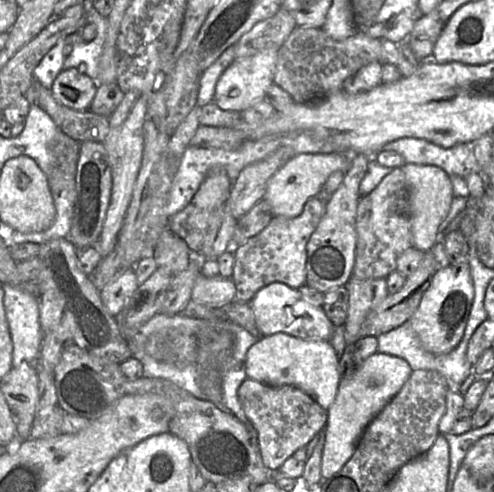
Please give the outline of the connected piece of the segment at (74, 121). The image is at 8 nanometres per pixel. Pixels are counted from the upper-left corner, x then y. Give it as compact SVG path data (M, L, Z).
M34 77L24 97L31 105L37 105L47 113L61 132L78 142L102 142L109 132L108 117L64 106Z

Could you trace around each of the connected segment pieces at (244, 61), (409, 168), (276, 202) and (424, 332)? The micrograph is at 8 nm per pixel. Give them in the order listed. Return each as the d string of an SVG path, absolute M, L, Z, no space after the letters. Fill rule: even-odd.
M268 47L254 56L238 58L227 67L218 79L214 90L214 103L222 110L241 112L265 98L273 84L278 47Z
M405 164L402 170L406 179L413 246L427 251L440 241L438 227L447 215L454 198L451 179L444 170L431 165Z
M297 153L288 159L269 179L263 199L272 208L273 217L295 218L299 216L305 203L321 194L327 179L337 171L346 172L351 159L356 154L312 154Z
M469 263L438 268L409 321L423 348L435 355L451 352L461 341L474 296Z

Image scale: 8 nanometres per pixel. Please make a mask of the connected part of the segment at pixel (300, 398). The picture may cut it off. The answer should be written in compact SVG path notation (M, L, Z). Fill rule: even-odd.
M247 377L238 389L238 398L258 433L263 463L271 470L278 470L285 460L300 447L305 447L327 424L327 410L293 385L270 386Z

